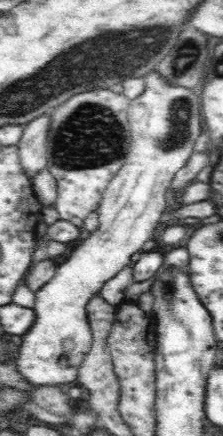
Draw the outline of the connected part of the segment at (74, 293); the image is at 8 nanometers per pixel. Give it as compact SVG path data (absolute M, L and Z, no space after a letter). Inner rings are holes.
M157 69L151 73L145 73L142 78L143 91L128 103L127 123L130 135L127 159L102 193L101 203L95 211L98 215L98 228L93 233L84 235L83 243L67 257L65 263L56 267L55 276L34 293L36 296L35 307L33 307L36 316L35 323L25 335L22 335L17 355L19 372L31 381L31 384L52 387L71 384L78 380L78 367L91 343L89 322L84 319L85 307L92 299L91 295L98 293L101 285L112 279L121 269L130 266L134 256L138 255L146 241L153 237L158 222L168 205L165 193L171 183L171 177L193 155L195 142L201 135L202 121L198 90L181 87Z

